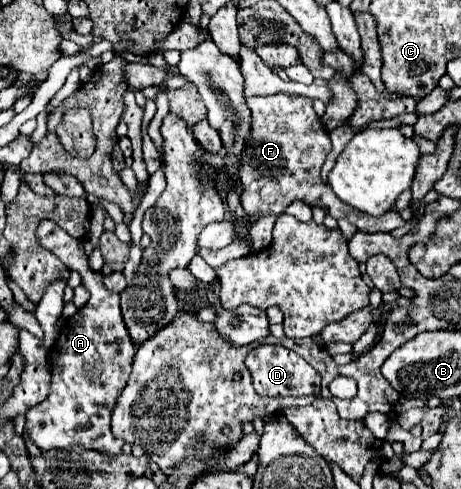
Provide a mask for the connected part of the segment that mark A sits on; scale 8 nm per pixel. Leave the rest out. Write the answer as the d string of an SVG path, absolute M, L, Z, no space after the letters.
M54 222L40 224L38 240L44 248L54 252L66 268L80 272L82 284L90 290L90 300L62 324L62 330L48 352L52 360L50 396L40 406L26 412L24 432L28 432L30 442L34 442L40 450L82 444L106 454L120 454L124 442L112 436L110 416L122 386L126 386L132 358L136 354L120 314L120 296L104 288L102 274L90 270L82 240L72 238Z

